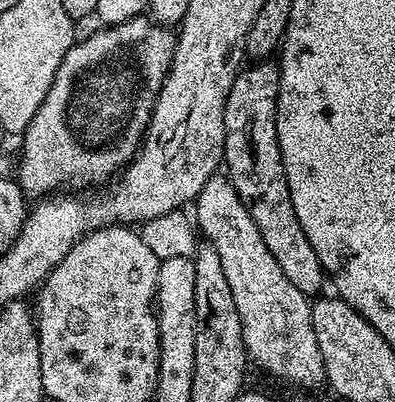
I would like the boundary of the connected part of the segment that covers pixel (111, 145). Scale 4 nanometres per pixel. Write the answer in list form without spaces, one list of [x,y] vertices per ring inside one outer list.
[[[138,16],[116,26],[103,26],[88,38],[80,37],[69,52],[65,52],[49,92],[45,92],[41,106],[21,135],[23,151],[19,154],[19,162],[17,158],[17,181],[24,195],[47,196],[62,191],[59,190],[62,186],[106,183],[135,157],[151,122],[155,97],[163,86],[175,51],[175,34],[165,26],[147,26],[146,21],[146,17]]]

